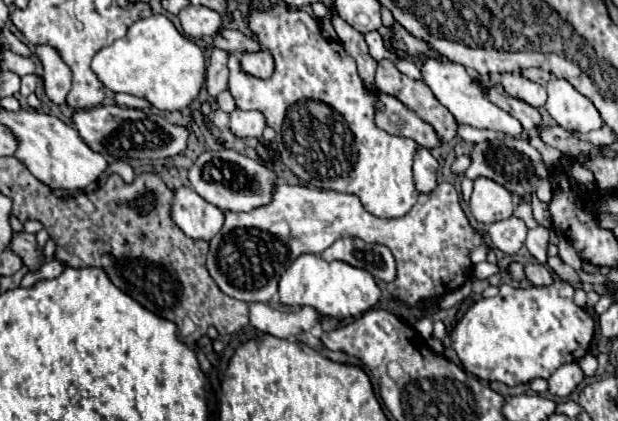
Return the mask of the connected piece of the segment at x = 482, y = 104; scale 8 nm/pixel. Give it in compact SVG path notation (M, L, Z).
M444 56L426 58L422 62L420 72L422 72L422 80L426 82L426 86L454 114L454 118L460 124L468 124L472 128L490 128L490 130L496 130L502 134L512 134L512 136L518 136L522 132L522 124L518 120L514 120L508 112L502 112L496 104L492 104L488 98L482 96L480 88L476 86L476 80L472 80L472 76L466 74L466 68L462 64L450 62Z

